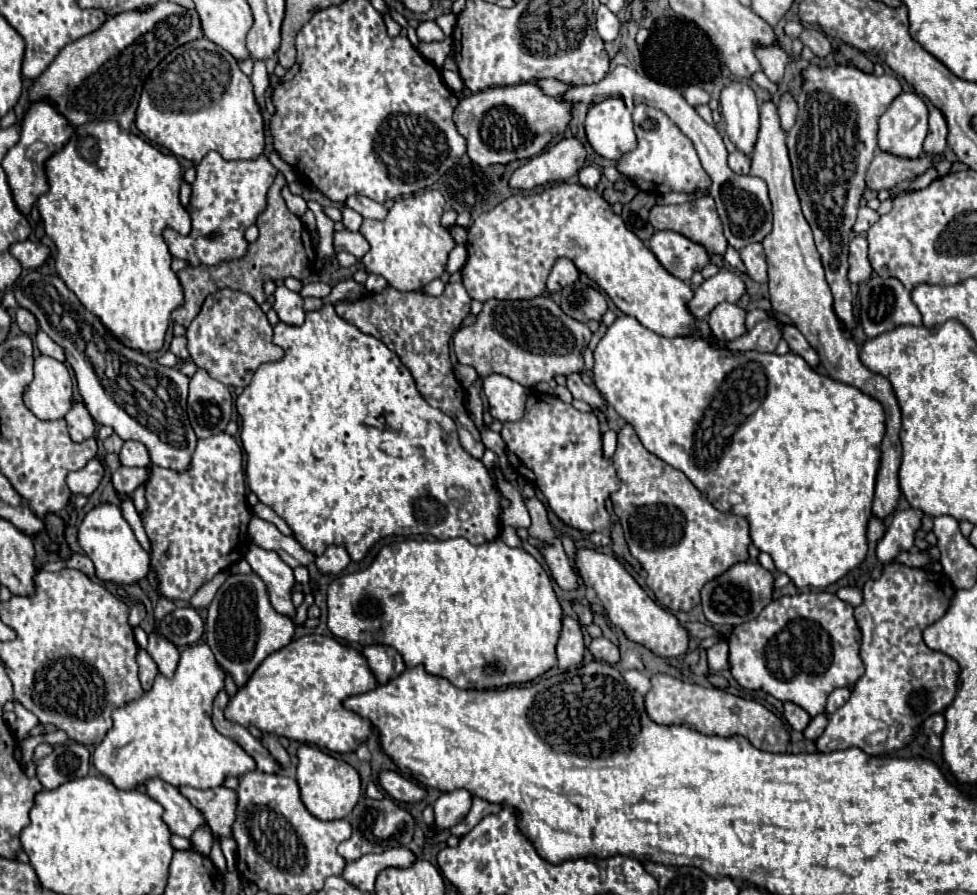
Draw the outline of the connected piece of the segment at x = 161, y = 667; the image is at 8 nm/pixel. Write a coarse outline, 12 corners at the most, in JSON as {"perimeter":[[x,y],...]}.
{"perimeter":[[148,637],[146,651],[164,677],[172,677],[180,661],[174,643]]}

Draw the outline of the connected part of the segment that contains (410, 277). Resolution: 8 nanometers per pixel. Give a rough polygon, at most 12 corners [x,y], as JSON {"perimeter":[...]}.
{"perimeter":[[440,191],[364,219],[362,265],[398,291],[422,291],[456,245]]}

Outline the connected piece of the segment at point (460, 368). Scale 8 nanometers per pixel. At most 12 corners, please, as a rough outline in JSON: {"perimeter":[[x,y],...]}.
{"perimeter":[[456,365],[454,373],[464,388],[480,379],[476,369]]}

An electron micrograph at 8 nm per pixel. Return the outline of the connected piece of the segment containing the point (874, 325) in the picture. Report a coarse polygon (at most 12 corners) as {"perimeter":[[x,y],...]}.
{"perimeter":[[872,277],[860,293],[868,339],[920,325],[910,291],[894,277]]}

